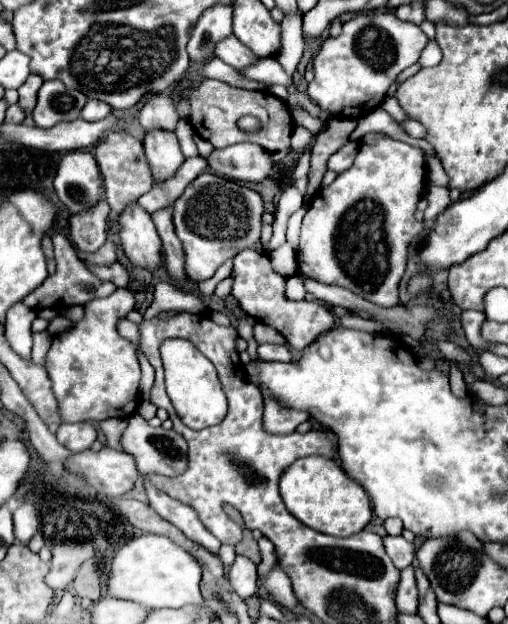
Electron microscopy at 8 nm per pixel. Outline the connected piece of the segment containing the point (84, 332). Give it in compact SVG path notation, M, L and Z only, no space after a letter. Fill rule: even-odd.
M118 288L108 298L90 300L84 306L84 318L80 322L54 334L44 366L52 380L62 422L102 422L106 418L130 418L136 412L140 404L136 346L118 334L118 322L134 310L134 304L134 294L128 288Z

